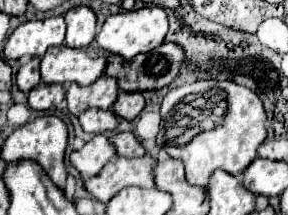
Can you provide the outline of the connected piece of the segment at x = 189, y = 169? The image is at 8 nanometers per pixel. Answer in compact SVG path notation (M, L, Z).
M197 81L191 85L181 85L171 89L161 103L161 131L157 135L159 149L165 149L173 159L181 159L185 163L187 183L205 187L209 183L209 175L215 169L223 169L231 175L239 175L247 169L247 165L257 157L257 147L265 141L265 109L261 99L247 87L237 85L233 81Z

